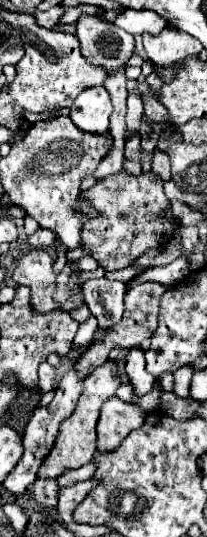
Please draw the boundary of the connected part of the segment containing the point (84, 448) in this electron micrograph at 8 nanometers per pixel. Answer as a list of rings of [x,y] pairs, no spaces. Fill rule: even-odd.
[[[107,360],[103,366],[99,366],[99,368],[93,370],[93,374],[83,382],[83,392],[81,392],[81,396],[79,396],[79,402],[77,402],[77,408],[75,408],[73,416],[61,424],[59,438],[57,438],[51,454],[47,456],[47,460],[43,462],[43,466],[39,468],[37,478],[43,478],[43,480],[59,478],[59,476],[65,474],[67,470],[81,468],[83,464],[91,462],[93,452],[95,452],[95,448],[97,448],[95,426],[97,426],[99,408],[101,408],[101,404],[103,404],[107,398],[115,396],[115,390],[117,390],[119,384],[121,384],[121,378],[119,378],[119,374],[117,374],[117,364],[115,364],[115,362]]]

